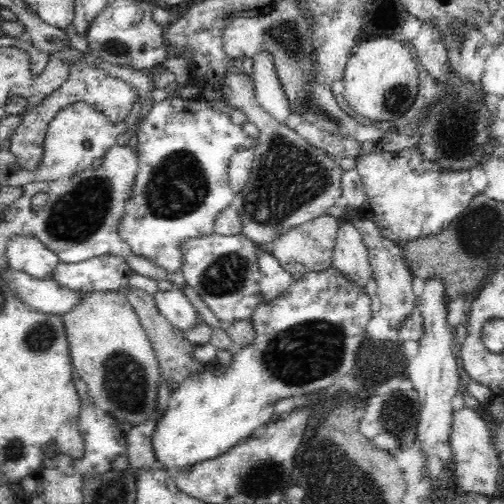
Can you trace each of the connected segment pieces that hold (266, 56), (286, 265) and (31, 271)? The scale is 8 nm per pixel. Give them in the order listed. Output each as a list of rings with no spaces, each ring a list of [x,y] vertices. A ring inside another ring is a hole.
[[[260,51],[253,56],[251,76],[254,83],[254,99],[258,101],[260,107],[286,125],[286,120],[291,114],[290,103],[276,75],[274,57],[270,51]]]
[[[323,214],[313,217],[312,220],[288,229],[288,232],[281,233],[280,237],[269,243],[268,248],[275,254],[284,270],[293,278],[301,277],[310,270],[328,269],[333,262],[337,227],[337,218],[334,216]]]
[[[14,234],[5,244],[7,265],[16,272],[46,280],[60,264],[58,256],[31,234]]]

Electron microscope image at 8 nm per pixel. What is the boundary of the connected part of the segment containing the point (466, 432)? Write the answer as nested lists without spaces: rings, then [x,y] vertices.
[[[464,406],[462,410],[453,412],[448,446],[453,454],[453,462],[456,462],[455,474],[458,488],[462,489],[463,492],[472,491],[483,494],[490,499],[495,497],[499,491],[497,481],[500,480],[500,465],[488,425],[476,409],[470,410],[469,407]]]

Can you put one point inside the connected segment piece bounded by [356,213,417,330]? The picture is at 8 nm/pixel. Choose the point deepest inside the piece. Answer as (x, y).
(393, 279)

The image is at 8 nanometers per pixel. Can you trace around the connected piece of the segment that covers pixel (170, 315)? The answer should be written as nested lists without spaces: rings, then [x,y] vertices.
[[[180,289],[158,290],[153,294],[153,297],[156,300],[158,311],[166,318],[166,321],[182,332],[202,324],[194,306]]]

